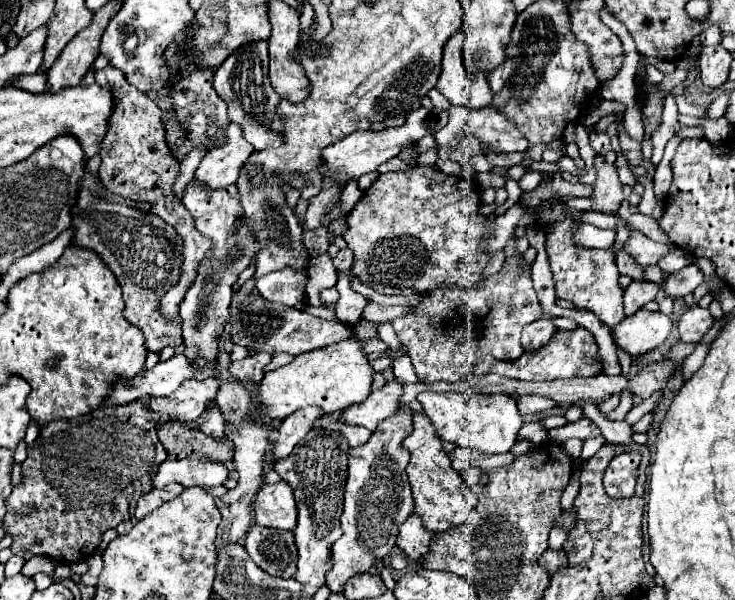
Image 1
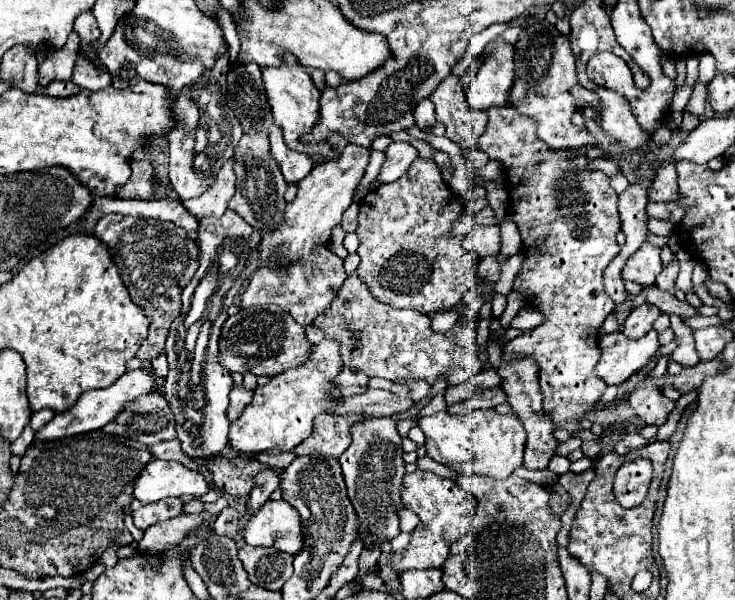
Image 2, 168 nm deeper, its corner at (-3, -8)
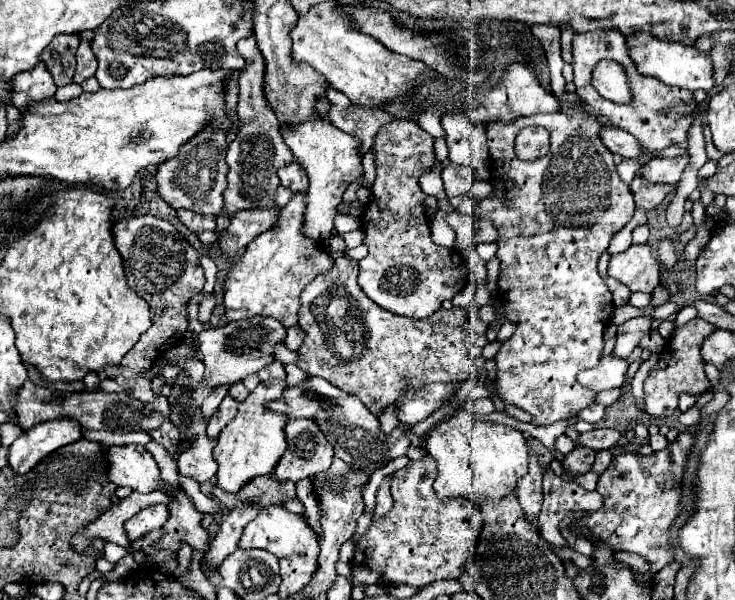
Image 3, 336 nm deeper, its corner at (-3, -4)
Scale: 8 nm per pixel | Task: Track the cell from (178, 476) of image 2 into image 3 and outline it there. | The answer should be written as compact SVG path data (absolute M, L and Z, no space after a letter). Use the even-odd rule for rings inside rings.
M141 444L109 446L105 448L105 462L109 462L109 482L127 486L135 492L161 490L159 466Z

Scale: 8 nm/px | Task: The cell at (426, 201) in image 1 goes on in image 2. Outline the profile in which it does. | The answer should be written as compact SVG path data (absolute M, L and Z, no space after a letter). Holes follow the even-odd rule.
M417 158L405 176L395 182L381 184L369 190L359 208L359 248L361 264L357 268L359 278L367 284L371 294L393 308L411 308L421 314L433 314L435 310L449 308L461 302L463 294L471 290L477 274L477 256L463 248L463 236L455 236L451 226L465 214L465 204L441 178L441 170L433 160Z

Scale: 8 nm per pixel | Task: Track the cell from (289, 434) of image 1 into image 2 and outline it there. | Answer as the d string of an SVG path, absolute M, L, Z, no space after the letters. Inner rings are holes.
M267 468L267 470L261 470L261 472L253 478L255 486L253 486L253 492L251 492L251 496L249 496L249 508L251 508L251 512L255 512L265 500L269 500L271 492L279 488L281 476L283 476L283 470L275 472L273 468Z

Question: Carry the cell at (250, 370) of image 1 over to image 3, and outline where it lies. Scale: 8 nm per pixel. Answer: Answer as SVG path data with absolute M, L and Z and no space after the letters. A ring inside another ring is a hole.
M227 396L227 398L221 402L219 412L217 412L217 414L209 420L209 424L207 424L207 432L209 432L209 436L217 438L219 432L221 432L221 428L225 428L225 426L233 420L235 412L237 412L237 402L235 402L231 396Z

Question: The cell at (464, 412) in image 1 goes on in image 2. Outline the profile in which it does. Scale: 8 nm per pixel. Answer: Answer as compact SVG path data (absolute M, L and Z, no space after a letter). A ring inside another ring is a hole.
M493 408L471 410L467 414L449 414L447 410L433 416L419 418L419 426L425 432L427 456L453 468L461 476L493 476L507 478L515 468L523 464L525 428L517 416L497 414Z

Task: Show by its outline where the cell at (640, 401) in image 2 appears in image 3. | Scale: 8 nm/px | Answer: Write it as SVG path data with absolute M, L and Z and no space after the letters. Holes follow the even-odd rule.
M693 318L685 326L675 328L675 332L671 334L671 338L667 340L667 344L663 346L663 350L659 354L659 362L645 378L645 404L647 404L649 416L655 416L655 418L673 416L679 406L681 392L696 395L703 394L711 388L711 384L705 376L703 358L701 358L699 350L701 350L701 344L705 342L705 336L709 336L709 332L715 332L715 330L717 328L713 328L713 324L709 324L701 318Z

